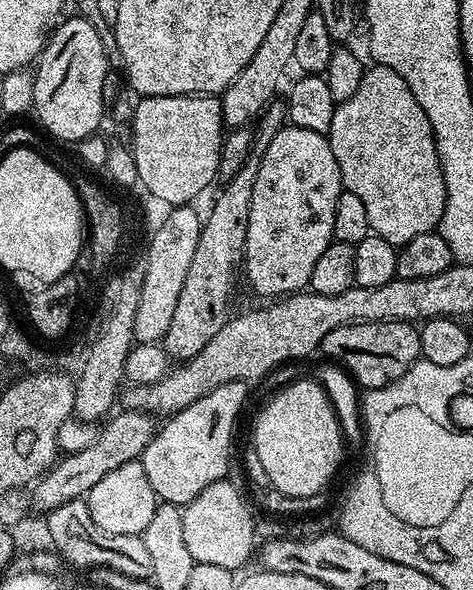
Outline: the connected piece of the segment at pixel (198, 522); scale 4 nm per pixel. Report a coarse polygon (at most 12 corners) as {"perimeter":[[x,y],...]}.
{"perimeter":[[229,480],[183,507],[194,563],[237,572],[253,518]]}

